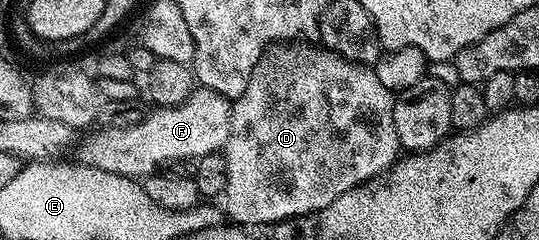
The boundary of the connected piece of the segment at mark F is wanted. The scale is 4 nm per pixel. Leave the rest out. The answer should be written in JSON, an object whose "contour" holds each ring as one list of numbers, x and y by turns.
{"contour":[[204,89,194,90,193,94,189,96,188,99,185,99,178,105,178,107,159,107,153,110,150,110,150,115,146,119,141,119,138,123,133,123,130,127,105,127,102,131,94,130,92,133,94,135,89,135,81,143,81,148,78,149,77,155,82,164,87,167,98,167,104,171,110,171,116,175,125,175,128,179,140,180,142,177,149,177,154,173,160,172,162,169,168,168,165,167,168,163,177,163,180,159,190,159,190,161,196,161,201,158,202,155,210,154,214,149,220,148,223,143,223,128,227,123,227,111,226,108,221,108,223,106,223,100,220,95,216,95,214,91,206,91]]}

